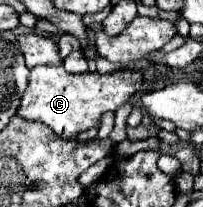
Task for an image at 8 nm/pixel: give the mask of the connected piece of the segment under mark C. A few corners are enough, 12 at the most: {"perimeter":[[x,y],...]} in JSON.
{"perimeter":[[37,65],[17,115],[61,139],[141,91],[137,71]]}

